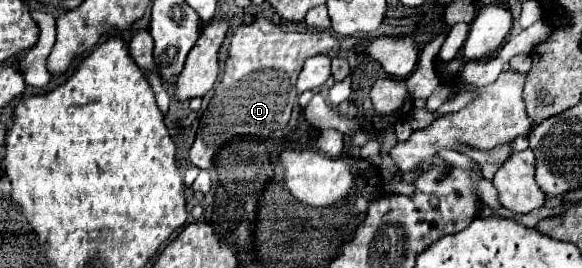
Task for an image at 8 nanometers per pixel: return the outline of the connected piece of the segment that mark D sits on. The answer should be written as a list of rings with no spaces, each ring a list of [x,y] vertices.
[[[265,17],[255,19],[251,25],[241,25],[231,37],[223,79],[199,121],[195,143],[189,151],[191,163],[199,169],[209,169],[215,151],[233,135],[245,133],[267,137],[287,125],[297,99],[295,81],[303,61],[313,55],[327,53],[333,47],[337,47],[337,39],[331,31],[281,31]]]

